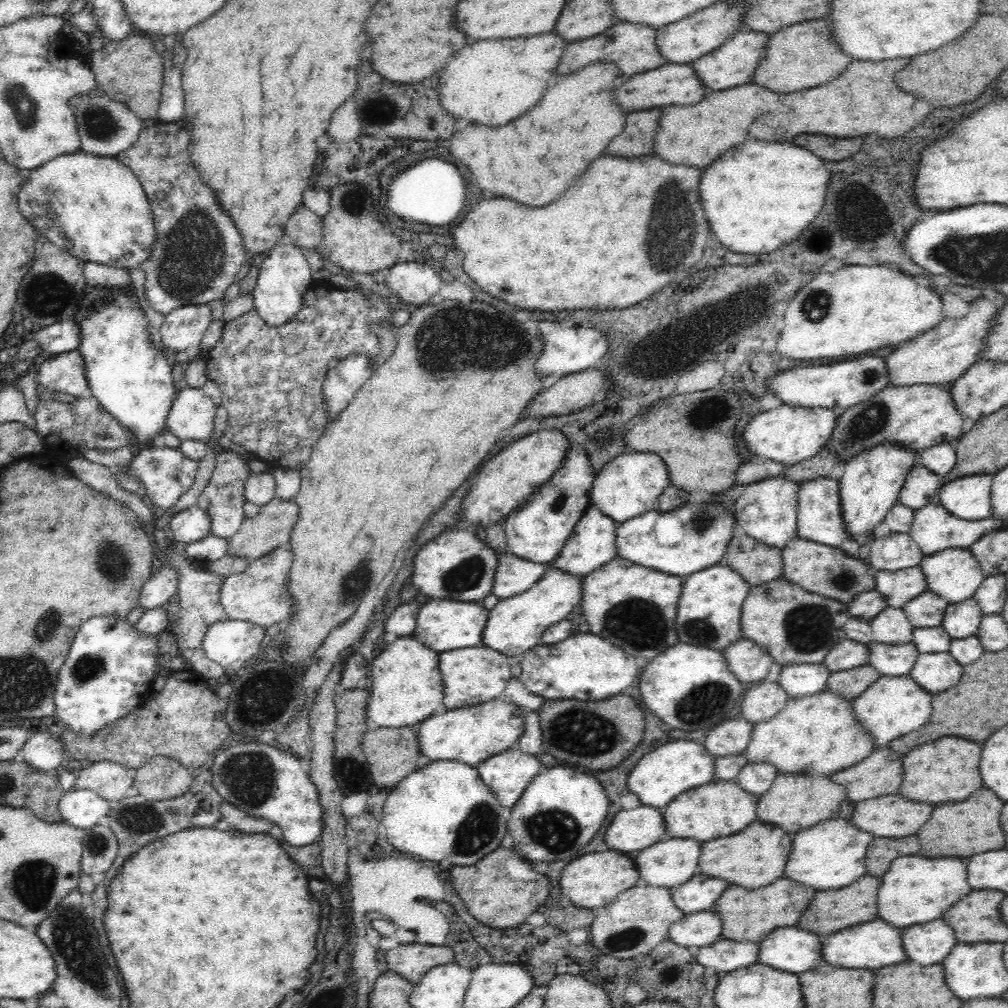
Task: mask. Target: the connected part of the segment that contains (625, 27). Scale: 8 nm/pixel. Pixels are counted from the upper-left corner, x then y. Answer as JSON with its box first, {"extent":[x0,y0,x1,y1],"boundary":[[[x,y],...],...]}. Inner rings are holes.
{"extent":[556,22,666,76],"boundary":[[[616,22],[599,36],[566,44],[556,72],[558,74],[568,74],[568,72],[584,68],[592,62],[614,64],[617,70],[620,70],[619,74],[622,74],[622,76],[634,76],[634,74],[658,68],[666,62],[656,48],[656,36],[658,36],[658,29],[651,26],[642,26],[631,22]]]}

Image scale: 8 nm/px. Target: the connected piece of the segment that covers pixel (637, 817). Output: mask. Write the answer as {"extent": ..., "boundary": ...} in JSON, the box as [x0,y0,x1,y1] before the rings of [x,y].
{"extent":[604,805,666,856],"boundary":[[[640,805],[618,811],[604,834],[608,848],[633,856],[665,838],[666,829],[661,810]]]}

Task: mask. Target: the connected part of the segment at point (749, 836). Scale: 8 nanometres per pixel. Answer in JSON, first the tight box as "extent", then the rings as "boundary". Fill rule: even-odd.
{"extent":[698,819,792,888],"boundary":[[[756,819],[744,830],[719,839],[701,843],[698,873],[722,879],[744,888],[762,888],[784,876],[784,866],[792,848],[792,834]]]}

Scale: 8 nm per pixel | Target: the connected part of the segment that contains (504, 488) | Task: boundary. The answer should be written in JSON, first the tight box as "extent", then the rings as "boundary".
{"extent":[461,429,571,528],"boundary":[[[544,429],[514,441],[502,449],[479,471],[476,482],[462,500],[461,520],[486,528],[503,522],[536,490],[539,490],[558,471],[571,452],[570,441],[556,429]]]}

